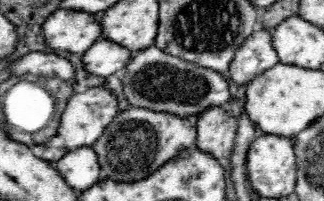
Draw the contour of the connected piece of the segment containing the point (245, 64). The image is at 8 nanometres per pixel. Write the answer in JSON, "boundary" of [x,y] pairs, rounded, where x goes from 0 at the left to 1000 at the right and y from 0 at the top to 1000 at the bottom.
{"boundary":[[[790,144],[728,249],[698,368],[735,423],[759,423],[833,333],[861,318],[840,224],[840,174],[815,144]]]}

